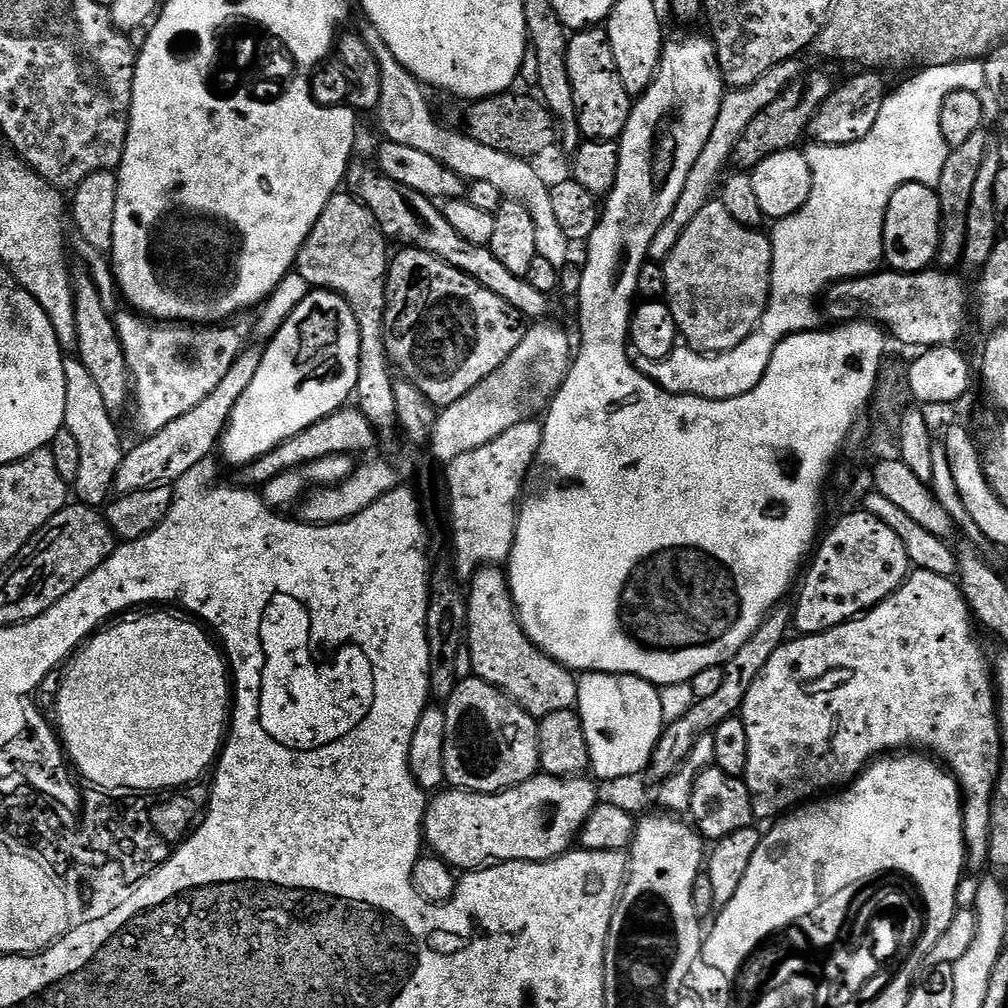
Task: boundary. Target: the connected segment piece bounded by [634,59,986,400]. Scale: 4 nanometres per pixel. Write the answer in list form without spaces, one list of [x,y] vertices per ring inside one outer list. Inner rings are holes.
[[[983,59],[959,60],[953,64],[930,64],[921,67],[917,76],[902,81],[893,92],[891,89],[885,95],[880,120],[874,122],[874,130],[870,130],[866,138],[846,146],[809,143],[809,148],[805,147],[803,154],[806,162],[810,162],[812,171],[810,198],[799,212],[771,225],[772,285],[768,305],[756,331],[750,334],[750,338],[746,338],[746,342],[734,346],[734,350],[729,352],[701,354],[687,346],[678,346],[661,360],[636,356],[636,369],[646,378],[650,378],[650,382],[670,394],[725,400],[738,398],[738,394],[754,390],[754,386],[762,382],[762,374],[766,374],[766,366],[770,366],[774,350],[778,350],[778,346],[787,336],[797,336],[799,332],[810,332],[821,327],[822,312],[818,301],[827,292],[830,284],[866,276],[881,267],[884,260],[886,210],[890,206],[894,190],[898,190],[903,184],[934,186],[940,181],[942,166],[950,151],[946,138],[942,138],[942,102],[946,102],[946,98],[950,98],[950,94],[958,90],[983,93],[986,82],[984,63]]]

